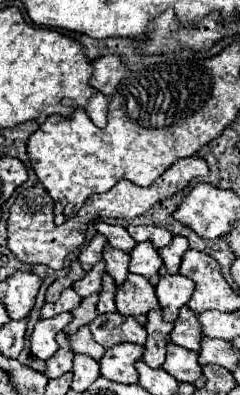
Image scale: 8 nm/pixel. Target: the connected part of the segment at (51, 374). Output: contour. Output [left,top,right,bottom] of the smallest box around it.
[45,332,75,378]

